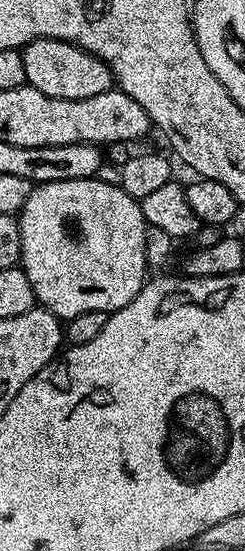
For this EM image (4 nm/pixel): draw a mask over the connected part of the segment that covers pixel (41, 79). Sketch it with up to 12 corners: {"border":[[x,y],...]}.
{"border":[[37,39],[28,86],[83,101],[114,90],[109,66],[73,43]]}

